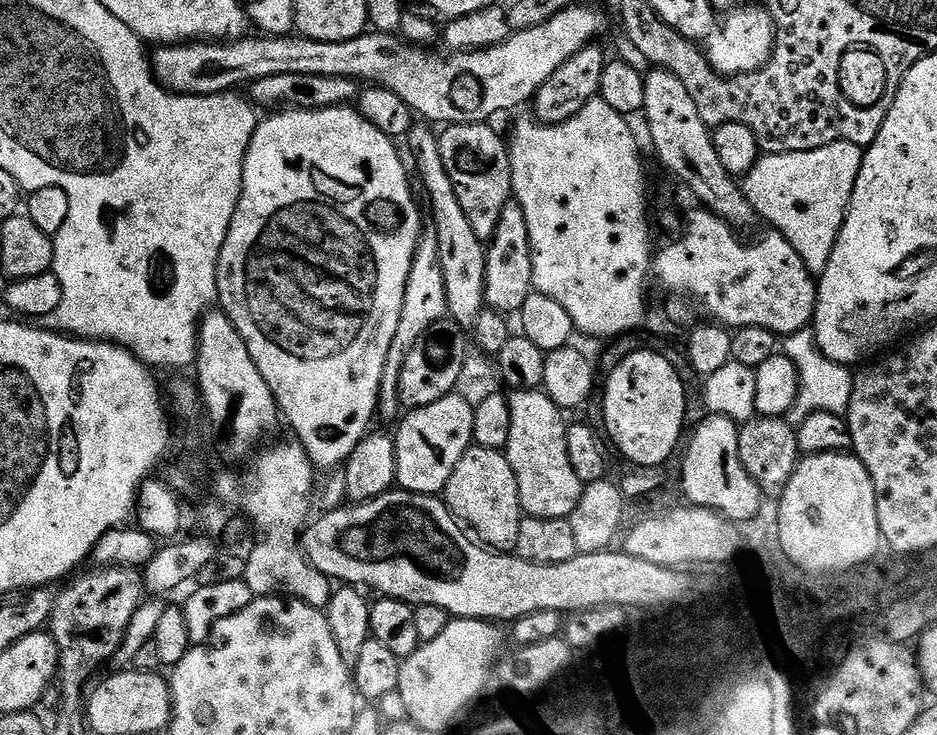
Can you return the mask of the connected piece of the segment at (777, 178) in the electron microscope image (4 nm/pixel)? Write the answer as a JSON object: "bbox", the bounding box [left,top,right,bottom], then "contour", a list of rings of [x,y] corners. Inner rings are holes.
{"bbox":[743,140,865,274],"contour":[[[838,140],[809,152],[764,154],[743,177],[744,197],[757,217],[787,238],[813,274],[823,273],[832,247],[840,237],[840,227],[836,225],[836,166],[838,178],[850,178],[852,188],[856,185],[864,153],[865,149],[858,145]]]}

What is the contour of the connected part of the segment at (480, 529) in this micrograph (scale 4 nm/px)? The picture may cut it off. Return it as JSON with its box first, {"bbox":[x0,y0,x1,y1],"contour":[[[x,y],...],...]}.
{"bbox":[442,446,522,545],"contour":[[[472,446],[457,462],[456,469],[449,474],[442,499],[449,513],[465,529],[473,528],[477,536],[475,539],[485,545],[511,545],[515,536],[520,533],[522,509],[518,482],[514,478],[514,470],[507,455],[501,449]]]}

